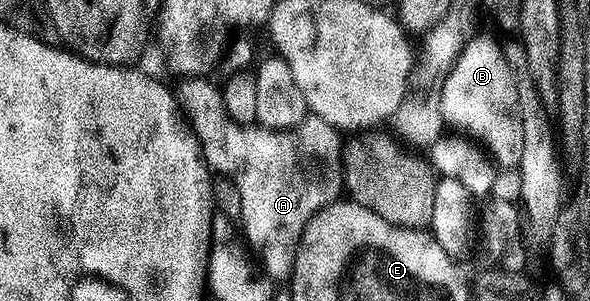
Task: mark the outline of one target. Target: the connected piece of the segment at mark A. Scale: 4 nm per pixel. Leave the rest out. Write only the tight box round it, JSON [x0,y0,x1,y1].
[179,79,345,282]

